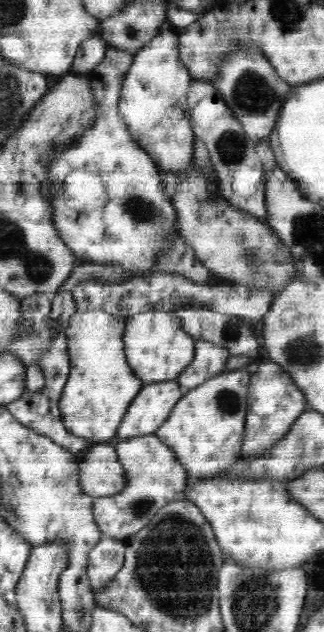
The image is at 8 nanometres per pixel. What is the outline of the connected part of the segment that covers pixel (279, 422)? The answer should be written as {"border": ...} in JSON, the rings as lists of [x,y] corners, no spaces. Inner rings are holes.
{"border":[[[271,360],[261,362],[258,370],[250,377],[244,440],[240,453],[242,458],[255,459],[255,455],[269,451],[279,439],[285,437],[295,419],[307,411],[305,405],[305,393],[278,363]]]}

